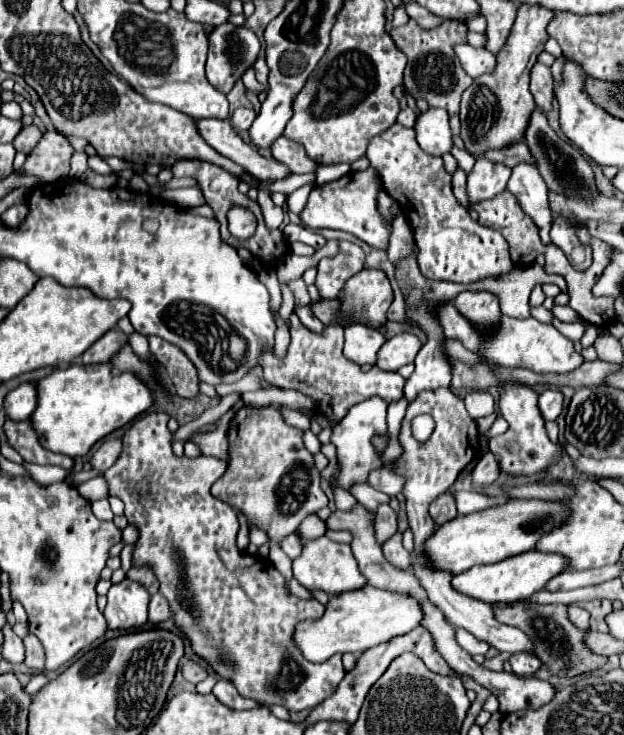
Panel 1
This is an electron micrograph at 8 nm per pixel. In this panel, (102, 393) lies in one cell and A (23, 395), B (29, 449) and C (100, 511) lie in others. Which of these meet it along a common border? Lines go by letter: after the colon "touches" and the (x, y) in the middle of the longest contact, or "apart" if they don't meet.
A: touches (36, 400)
B: touches (46, 447)
C: apart

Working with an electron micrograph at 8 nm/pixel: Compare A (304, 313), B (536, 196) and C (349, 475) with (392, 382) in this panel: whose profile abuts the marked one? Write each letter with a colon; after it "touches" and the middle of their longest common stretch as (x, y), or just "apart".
A: touches (306, 326)
B: apart
C: touches (362, 401)

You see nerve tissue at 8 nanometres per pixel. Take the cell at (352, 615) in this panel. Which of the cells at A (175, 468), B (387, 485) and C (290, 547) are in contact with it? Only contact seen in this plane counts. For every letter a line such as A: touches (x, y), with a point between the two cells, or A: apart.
A: touches (300, 649)
B: apart
C: apart

